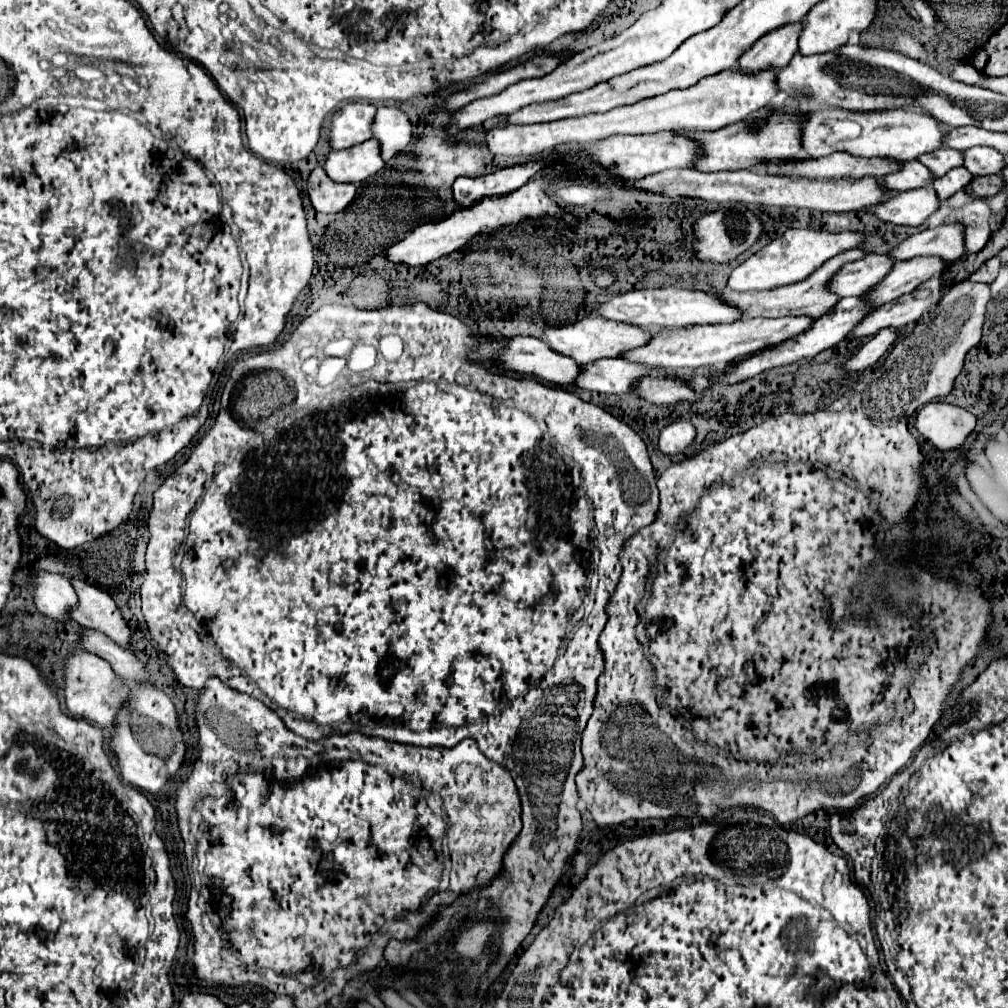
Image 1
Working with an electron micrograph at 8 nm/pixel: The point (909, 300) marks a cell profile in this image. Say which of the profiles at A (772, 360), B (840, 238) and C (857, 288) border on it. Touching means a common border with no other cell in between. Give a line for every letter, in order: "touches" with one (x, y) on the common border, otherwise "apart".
A: touches (861, 321)
B: apart
C: apart

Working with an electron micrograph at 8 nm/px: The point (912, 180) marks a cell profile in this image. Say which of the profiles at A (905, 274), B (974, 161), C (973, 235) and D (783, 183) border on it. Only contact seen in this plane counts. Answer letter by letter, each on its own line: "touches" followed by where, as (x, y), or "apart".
A: apart
B: apart
C: apart
D: touches (885, 186)

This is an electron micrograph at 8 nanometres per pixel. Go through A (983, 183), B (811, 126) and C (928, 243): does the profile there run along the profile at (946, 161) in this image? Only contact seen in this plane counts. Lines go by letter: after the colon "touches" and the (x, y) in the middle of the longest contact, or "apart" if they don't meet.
A: apart
B: touches (929, 151)
C: apart

